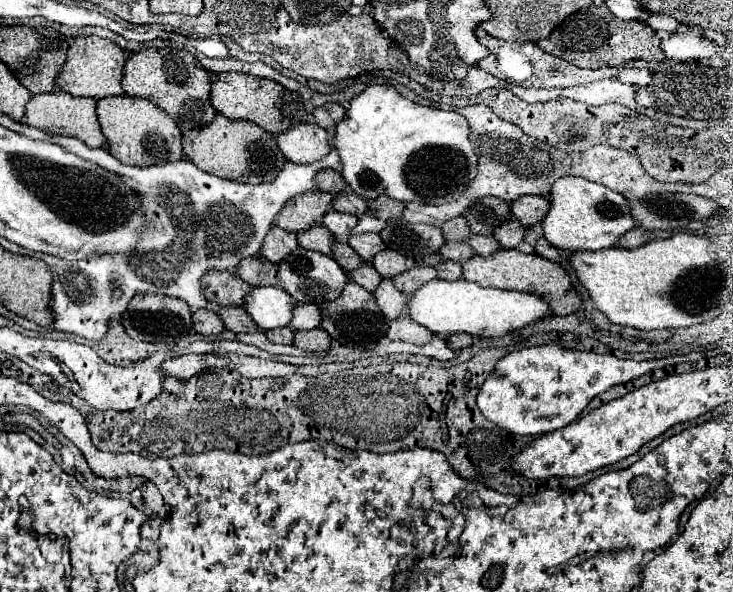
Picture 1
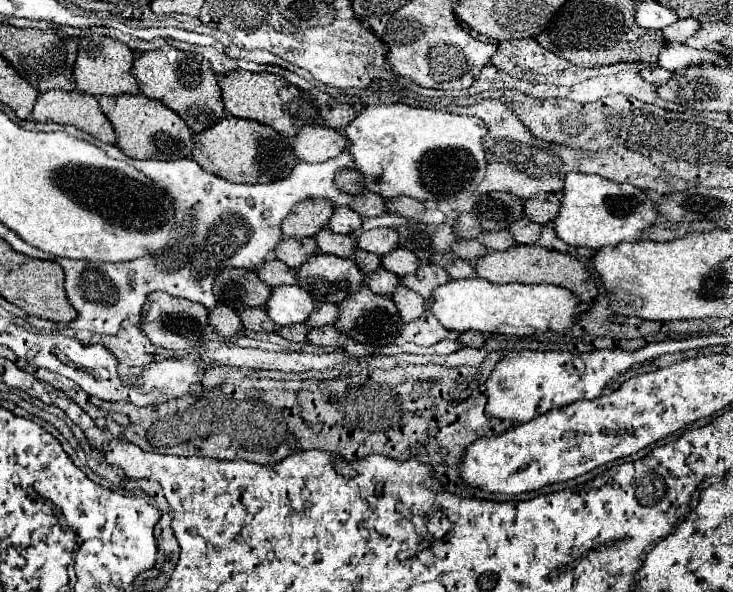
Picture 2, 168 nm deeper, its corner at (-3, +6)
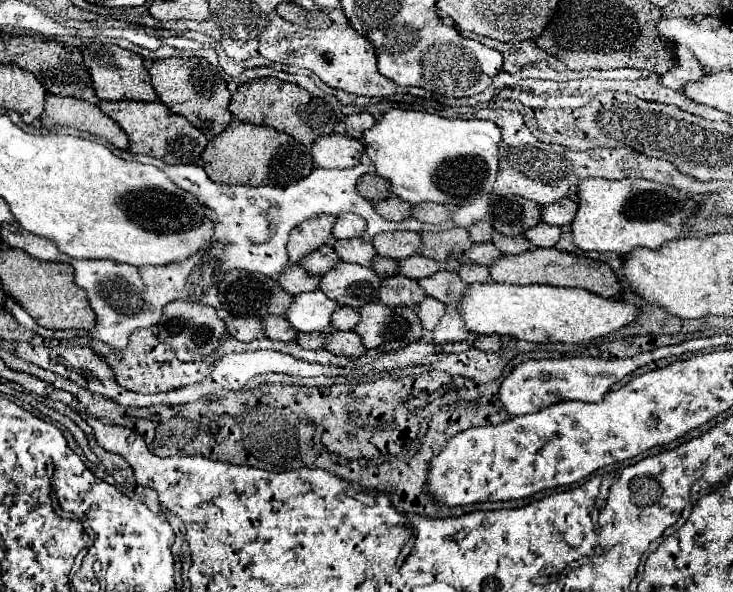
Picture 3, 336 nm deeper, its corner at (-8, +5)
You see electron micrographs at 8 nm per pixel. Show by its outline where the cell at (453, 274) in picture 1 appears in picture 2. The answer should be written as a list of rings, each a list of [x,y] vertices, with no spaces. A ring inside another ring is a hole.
[[[456,260],[454,264],[446,266],[446,272],[450,274],[450,278],[472,278],[472,276],[476,276],[472,262],[466,262],[466,260]]]

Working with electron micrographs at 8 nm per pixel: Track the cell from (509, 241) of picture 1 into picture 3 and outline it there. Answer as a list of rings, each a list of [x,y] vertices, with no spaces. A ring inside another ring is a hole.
[[[537,223],[535,227],[525,231],[525,237],[535,245],[535,247],[555,247],[559,237],[561,237],[561,229],[559,227],[551,227],[547,223]]]

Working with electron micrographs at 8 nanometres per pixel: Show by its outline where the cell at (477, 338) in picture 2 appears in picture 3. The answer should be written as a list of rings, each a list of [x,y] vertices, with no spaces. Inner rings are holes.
[[[479,335],[477,341],[473,343],[477,349],[483,349],[483,351],[499,351],[501,349],[501,337],[499,335]]]

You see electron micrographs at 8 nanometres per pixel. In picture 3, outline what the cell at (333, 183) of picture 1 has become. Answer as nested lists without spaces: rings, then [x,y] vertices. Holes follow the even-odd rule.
[[[365,175],[363,179],[359,179],[357,189],[365,199],[369,199],[373,203],[383,201],[383,199],[387,199],[387,195],[391,195],[389,181],[379,177],[379,175]]]

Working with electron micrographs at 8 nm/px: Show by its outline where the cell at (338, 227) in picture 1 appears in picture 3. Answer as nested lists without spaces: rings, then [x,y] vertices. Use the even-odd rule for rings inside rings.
[[[345,213],[337,219],[335,227],[333,227],[333,237],[335,239],[355,239],[355,237],[361,237],[365,233],[365,221],[359,217],[359,215],[351,215],[351,213]]]

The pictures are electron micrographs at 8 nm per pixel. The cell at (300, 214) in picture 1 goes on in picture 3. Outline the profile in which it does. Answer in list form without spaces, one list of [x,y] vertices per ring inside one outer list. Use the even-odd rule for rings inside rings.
[[[317,215],[309,221],[303,221],[299,227],[295,227],[289,235],[289,243],[287,243],[287,255],[289,255],[289,263],[299,263],[305,255],[313,253],[315,249],[319,249],[321,245],[325,245],[325,241],[331,235],[331,229],[335,225],[335,215]]]

